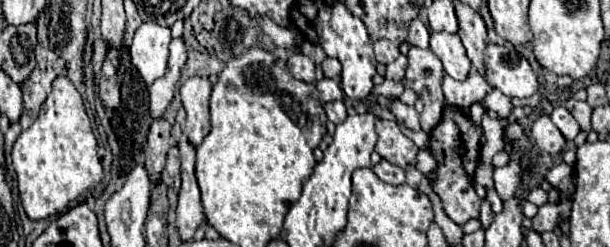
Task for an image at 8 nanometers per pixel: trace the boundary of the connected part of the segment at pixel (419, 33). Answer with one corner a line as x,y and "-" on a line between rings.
415,18
411,22
411,26
409,26
407,44
409,46
417,46
417,48
429,48
429,30
419,18

